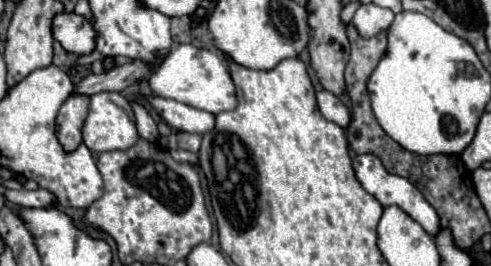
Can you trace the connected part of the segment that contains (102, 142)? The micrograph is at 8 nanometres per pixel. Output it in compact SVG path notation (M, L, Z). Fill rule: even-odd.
M101 93L89 99L89 113L83 123L83 143L93 153L129 149L137 139L139 133L135 129L135 115L131 111L129 101L121 93Z

